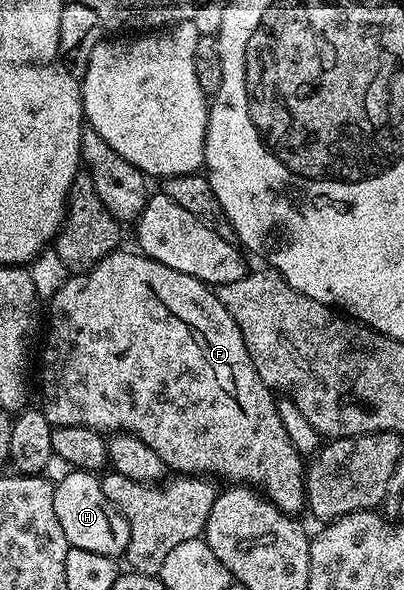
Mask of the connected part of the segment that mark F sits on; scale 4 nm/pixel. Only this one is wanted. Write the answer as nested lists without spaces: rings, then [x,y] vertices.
[[[136,250],[112,251],[103,261],[96,263],[89,271],[70,274],[60,289],[48,300],[49,332],[45,335],[45,352],[41,355],[41,403],[39,409],[54,427],[63,425],[83,425],[102,433],[124,433],[139,437],[143,445],[151,445],[159,457],[163,457],[170,472],[180,473],[185,477],[214,477],[218,475],[229,485],[248,485],[270,499],[284,515],[296,516],[297,511],[304,512],[305,506],[305,468],[303,457],[291,445],[283,421],[279,421],[277,399],[269,386],[255,373],[255,365],[243,345],[239,325],[223,309],[217,300],[216,290],[210,284],[200,283],[187,273],[179,273],[159,261],[147,258]]]

